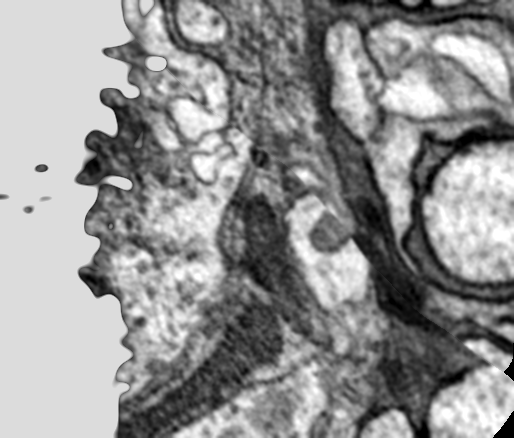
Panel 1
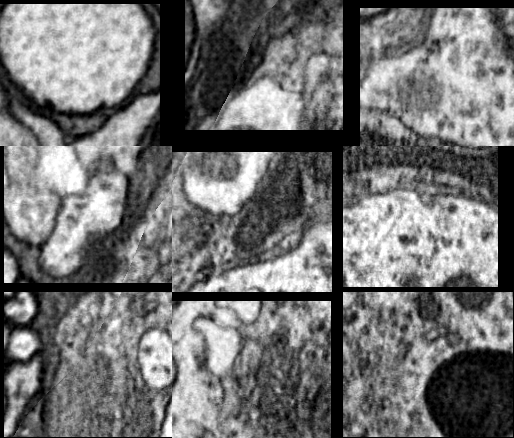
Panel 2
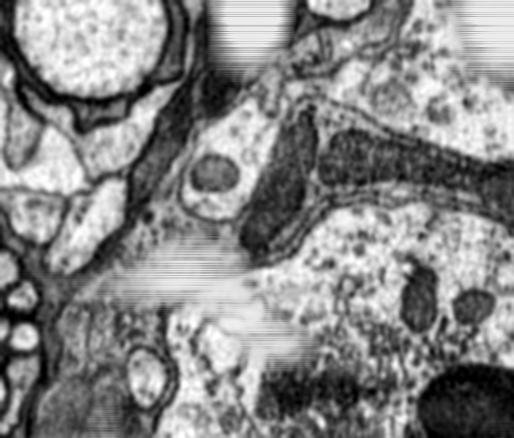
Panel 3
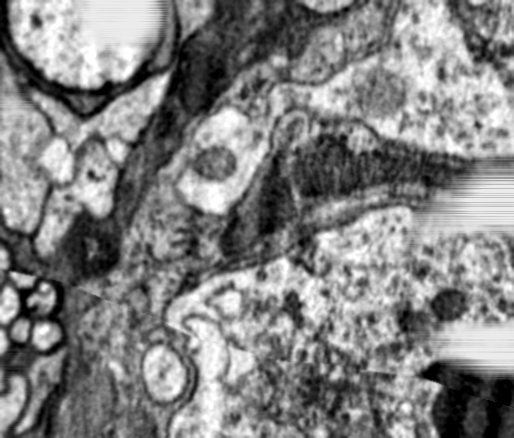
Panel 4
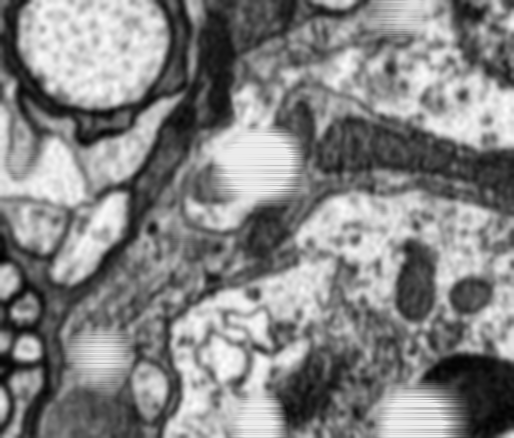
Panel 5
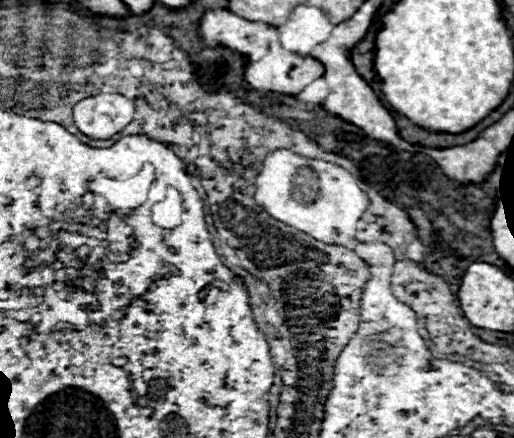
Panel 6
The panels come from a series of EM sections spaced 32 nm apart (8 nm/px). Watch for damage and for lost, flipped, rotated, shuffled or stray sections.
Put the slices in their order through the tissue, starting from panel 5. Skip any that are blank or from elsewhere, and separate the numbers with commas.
5, 3, 1, 2, 6, 4

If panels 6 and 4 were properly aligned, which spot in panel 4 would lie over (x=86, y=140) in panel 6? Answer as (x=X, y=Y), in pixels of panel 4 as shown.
(x=187, y=393)

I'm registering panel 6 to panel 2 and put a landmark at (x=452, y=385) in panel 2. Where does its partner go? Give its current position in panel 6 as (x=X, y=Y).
(x=83, y=412)

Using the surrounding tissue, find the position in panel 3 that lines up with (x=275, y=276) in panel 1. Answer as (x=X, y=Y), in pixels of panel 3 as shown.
(x=288, y=186)

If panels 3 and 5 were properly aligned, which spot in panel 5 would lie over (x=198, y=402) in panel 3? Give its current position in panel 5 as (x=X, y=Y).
(x=202, y=413)

